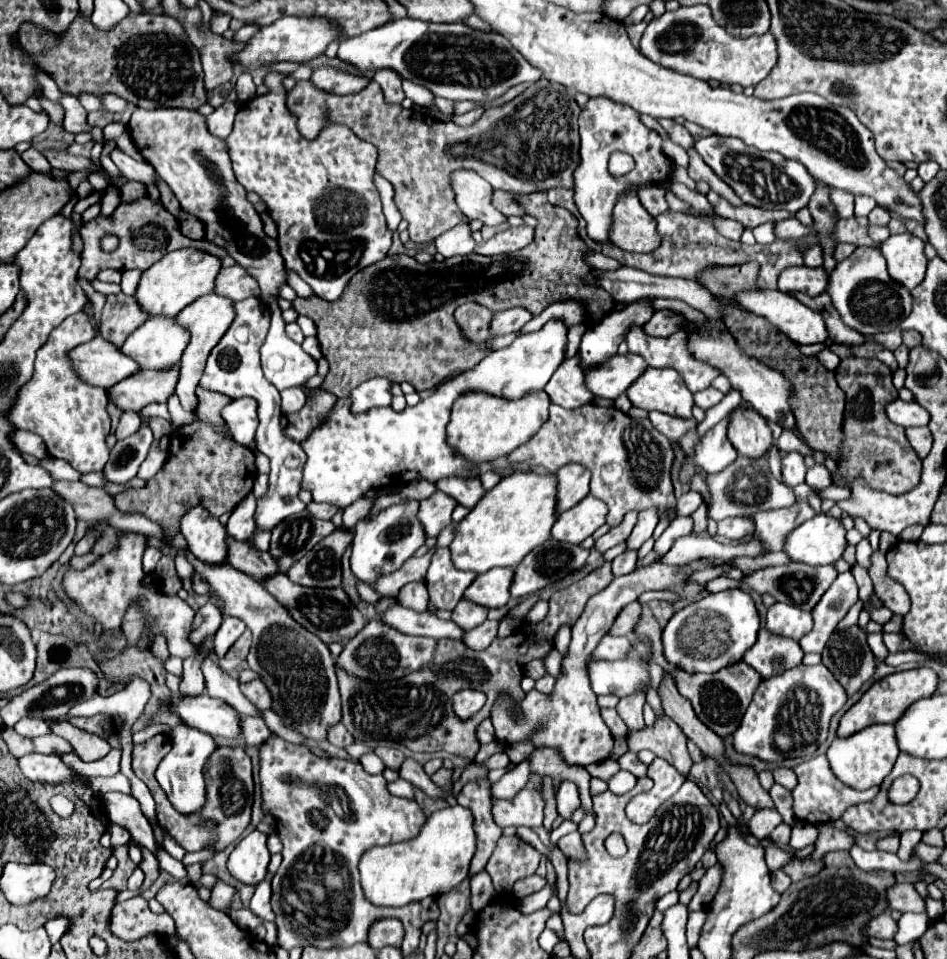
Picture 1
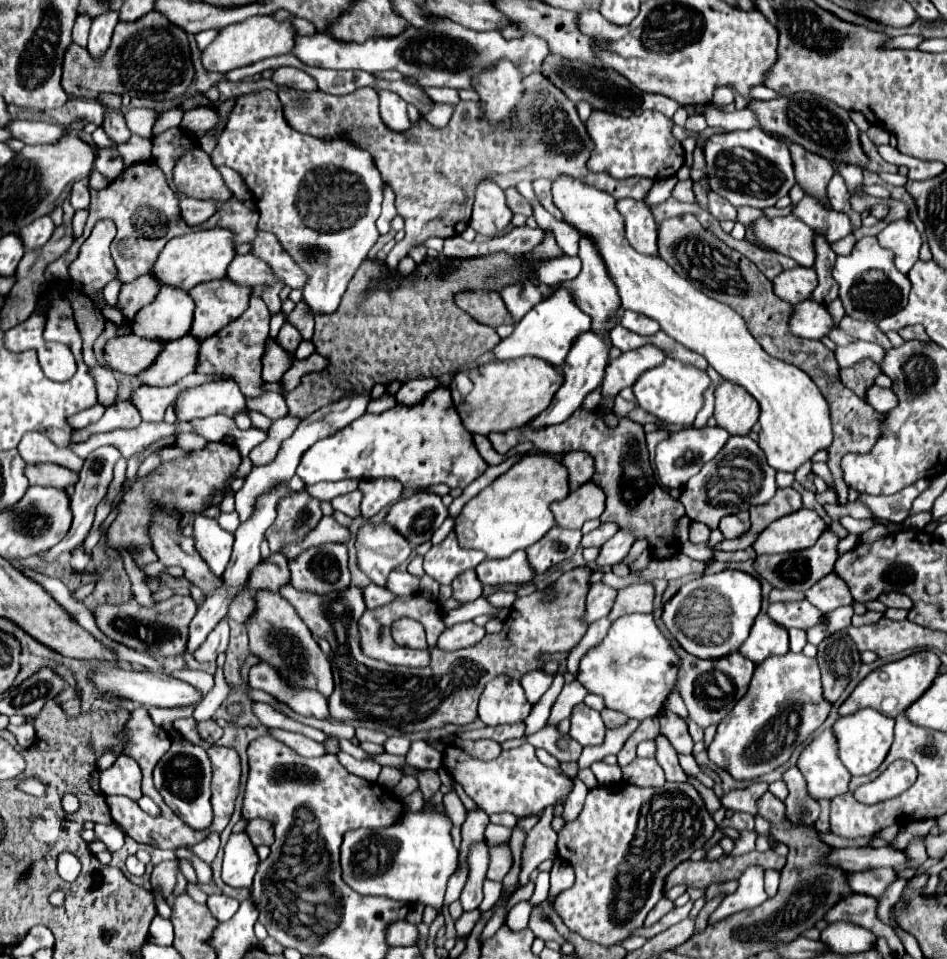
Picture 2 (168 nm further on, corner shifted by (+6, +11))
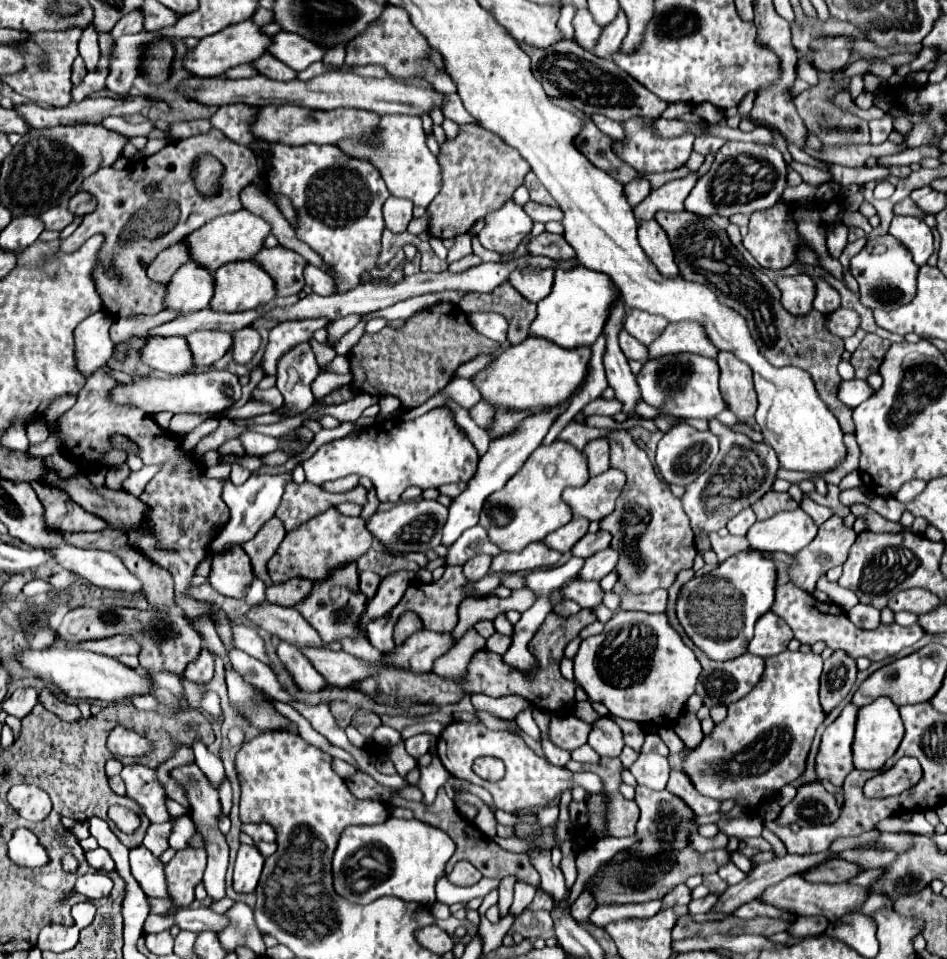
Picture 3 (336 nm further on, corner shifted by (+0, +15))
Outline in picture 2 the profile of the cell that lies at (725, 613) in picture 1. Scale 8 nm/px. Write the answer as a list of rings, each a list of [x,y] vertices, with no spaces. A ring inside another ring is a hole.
[[[723,570],[719,574],[703,574],[681,586],[681,590],[663,606],[663,622],[681,648],[697,658],[723,658],[747,640],[749,630],[761,610],[759,582],[739,570]],[[705,624],[723,624],[719,634],[707,630]]]

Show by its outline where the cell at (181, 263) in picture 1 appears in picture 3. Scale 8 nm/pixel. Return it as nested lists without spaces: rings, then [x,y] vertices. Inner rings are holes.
[[[241,208],[239,212],[217,216],[215,220],[207,222],[205,226],[201,226],[193,234],[189,234],[187,246],[189,246],[189,252],[197,264],[215,272],[223,264],[237,262],[237,260],[251,260],[251,256],[263,248],[269,234],[271,234],[271,226],[263,218]]]

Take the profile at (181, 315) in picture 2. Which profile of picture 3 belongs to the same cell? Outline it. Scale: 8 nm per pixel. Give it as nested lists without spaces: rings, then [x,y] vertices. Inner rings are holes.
[[[197,262],[183,264],[167,284],[167,308],[181,310],[183,314],[197,312],[209,306],[215,294],[213,272],[201,268]]]

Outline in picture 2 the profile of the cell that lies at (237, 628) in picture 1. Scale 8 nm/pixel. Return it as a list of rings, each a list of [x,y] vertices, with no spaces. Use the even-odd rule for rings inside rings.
[[[223,618],[223,620],[215,626],[215,630],[207,636],[207,640],[203,642],[203,646],[195,652],[195,658],[197,658],[199,662],[213,662],[213,660],[217,660],[217,656],[219,656],[221,652],[227,650],[227,642],[229,642],[229,624],[227,624],[227,620]]]

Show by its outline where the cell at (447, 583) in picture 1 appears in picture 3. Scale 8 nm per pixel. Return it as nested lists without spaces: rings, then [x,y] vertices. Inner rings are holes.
[[[473,526],[469,530],[465,530],[465,534],[461,536],[461,540],[457,540],[453,546],[449,546],[449,554],[447,554],[447,566],[453,564],[465,564],[469,558],[477,556],[477,554],[491,554],[497,556],[501,552],[501,548],[497,548],[483,526]]]

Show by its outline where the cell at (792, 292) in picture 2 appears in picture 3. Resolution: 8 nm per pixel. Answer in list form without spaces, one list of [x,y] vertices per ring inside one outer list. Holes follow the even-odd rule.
[[[807,274],[781,276],[777,278],[777,288],[781,290],[781,304],[793,316],[805,316],[813,310],[815,282]]]

